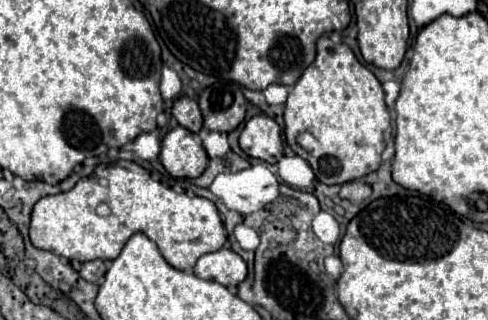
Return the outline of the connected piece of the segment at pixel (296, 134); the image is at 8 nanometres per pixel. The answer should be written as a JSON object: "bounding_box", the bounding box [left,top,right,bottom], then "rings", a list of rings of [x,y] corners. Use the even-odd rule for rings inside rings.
{"bounding_box":[285,36,391,184],"rings":[[[321,36],[317,42],[317,58],[291,88],[285,102],[287,144],[295,150],[295,154],[311,164],[319,182],[345,184],[355,178],[363,178],[381,166],[381,152],[391,140],[391,134],[391,116],[385,106],[381,82],[355,58],[347,44],[333,44],[329,36]]]}

